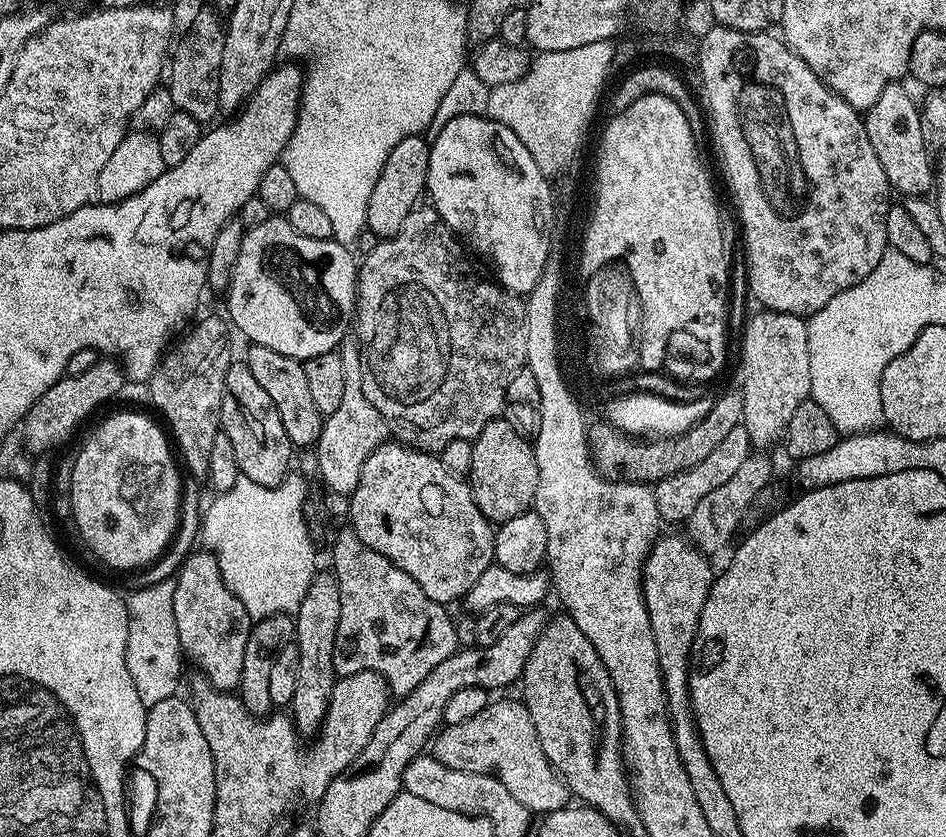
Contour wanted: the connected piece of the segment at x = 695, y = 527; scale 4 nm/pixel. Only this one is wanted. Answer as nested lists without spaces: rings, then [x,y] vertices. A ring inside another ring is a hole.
[[[753,454],[742,462],[742,467],[737,470],[731,478],[722,482],[722,486],[717,486],[698,502],[694,514],[686,521],[686,535],[701,552],[713,554],[720,552],[728,543],[733,543],[732,535],[736,532],[736,527],[744,520],[744,515],[748,512],[748,507],[760,496],[760,491],[772,480],[772,464],[764,456]]]

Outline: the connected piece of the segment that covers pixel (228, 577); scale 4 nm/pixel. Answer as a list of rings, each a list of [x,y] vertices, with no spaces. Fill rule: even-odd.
[[[289,474],[281,484],[271,488],[258,486],[258,482],[250,482],[250,478],[240,475],[230,490],[217,493],[212,499],[201,515],[200,542],[218,562],[224,585],[238,602],[242,602],[242,606],[246,606],[246,614],[254,622],[273,612],[294,614],[302,598],[306,598],[306,590],[318,571],[316,552],[308,537],[309,525],[304,519],[303,478]]]

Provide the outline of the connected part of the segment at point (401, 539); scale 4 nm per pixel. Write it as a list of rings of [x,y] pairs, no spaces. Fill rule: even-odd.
[[[399,442],[379,444],[374,452],[366,458],[366,464],[362,466],[362,476],[358,478],[358,486],[352,491],[347,504],[348,516],[352,519],[349,520],[350,527],[358,534],[358,538],[362,538],[362,542],[366,542],[366,546],[370,546],[370,550],[378,550],[378,554],[390,558],[390,562],[394,562],[394,566],[406,570],[406,574],[410,574],[410,578],[414,578],[414,582],[418,582],[418,586],[422,586],[422,594],[426,594],[426,598],[439,604],[452,606],[455,600],[456,603],[463,601],[464,595],[470,590],[470,586],[474,586],[474,582],[478,582],[478,578],[482,578],[482,570],[489,568],[496,559],[494,554],[494,542],[496,541],[494,525],[492,521],[485,518],[482,510],[478,510],[469,481],[461,478],[455,472],[446,470],[446,466],[441,462],[439,455],[433,454],[431,451],[409,448],[408,445]]]

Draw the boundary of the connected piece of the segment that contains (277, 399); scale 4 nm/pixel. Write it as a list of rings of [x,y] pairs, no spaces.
[[[249,343],[247,347],[246,362],[250,366],[250,374],[254,374],[257,382],[266,389],[266,394],[270,394],[270,402],[274,402],[274,410],[278,410],[278,418],[286,429],[286,438],[297,449],[311,449],[320,436],[324,416],[318,406],[314,406],[303,363],[266,346]]]

